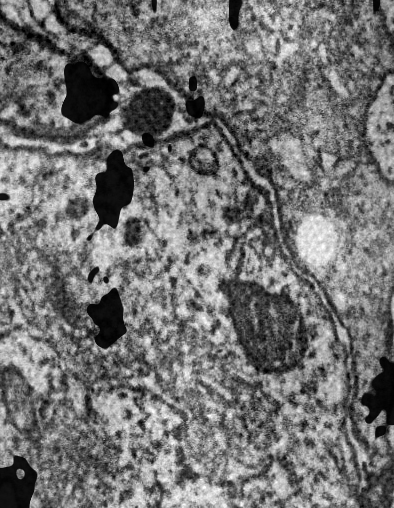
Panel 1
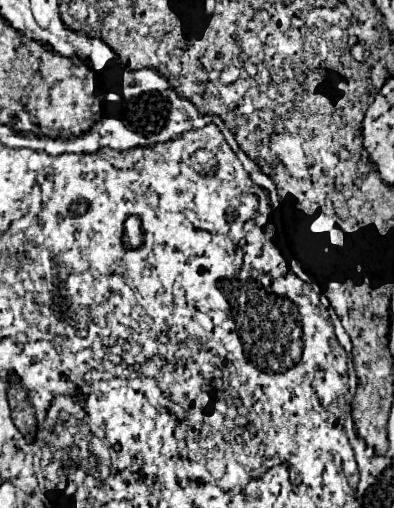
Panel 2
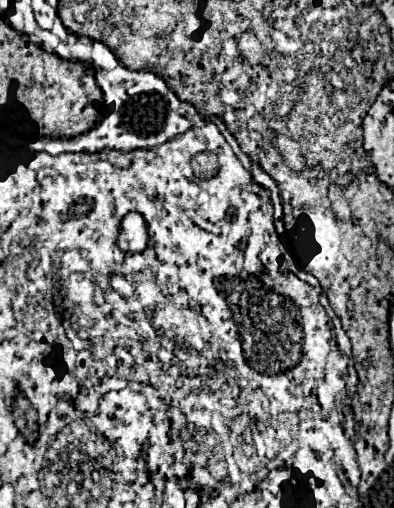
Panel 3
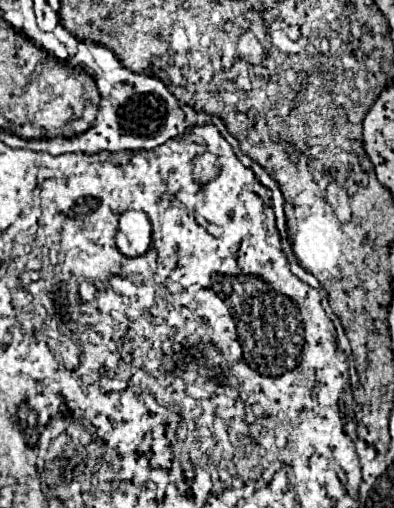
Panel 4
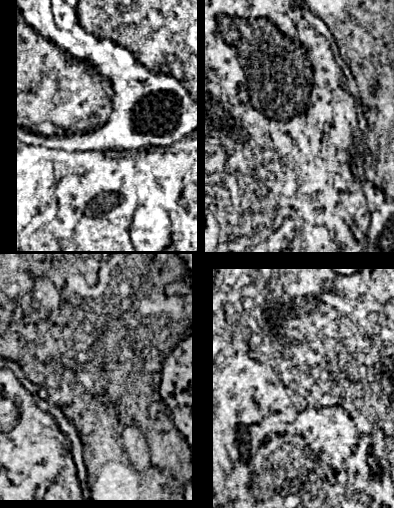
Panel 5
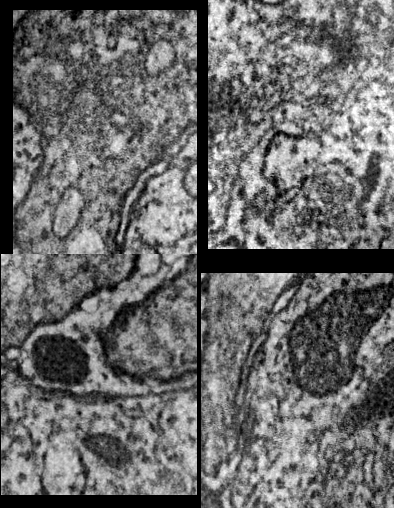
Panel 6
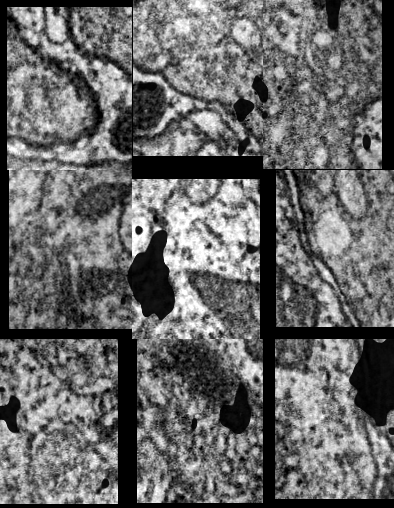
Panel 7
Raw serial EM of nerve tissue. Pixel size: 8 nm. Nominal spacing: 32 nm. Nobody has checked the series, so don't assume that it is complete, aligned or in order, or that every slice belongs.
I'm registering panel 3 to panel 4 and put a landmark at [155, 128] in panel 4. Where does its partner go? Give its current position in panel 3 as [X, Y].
[155, 128]

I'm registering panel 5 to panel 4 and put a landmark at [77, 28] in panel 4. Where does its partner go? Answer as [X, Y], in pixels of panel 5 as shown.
[93, 24]

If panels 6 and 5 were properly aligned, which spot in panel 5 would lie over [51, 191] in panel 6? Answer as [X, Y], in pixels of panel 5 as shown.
[152, 428]

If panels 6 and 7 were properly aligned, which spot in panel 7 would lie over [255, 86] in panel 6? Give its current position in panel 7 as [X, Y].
[154, 339]

